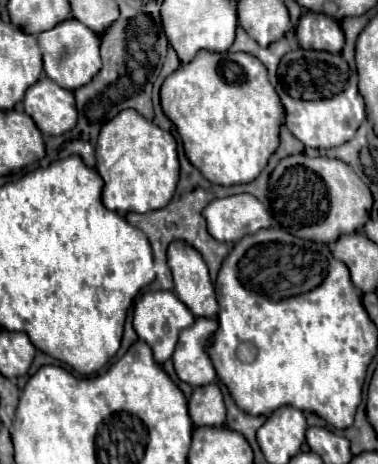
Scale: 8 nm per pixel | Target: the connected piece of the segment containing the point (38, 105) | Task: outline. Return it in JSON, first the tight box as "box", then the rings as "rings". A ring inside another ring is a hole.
{"box":[24,77,76,135],"rings":[[[48,77],[38,79],[26,91],[24,111],[34,119],[38,129],[48,135],[62,135],[76,125],[74,93]]]}

